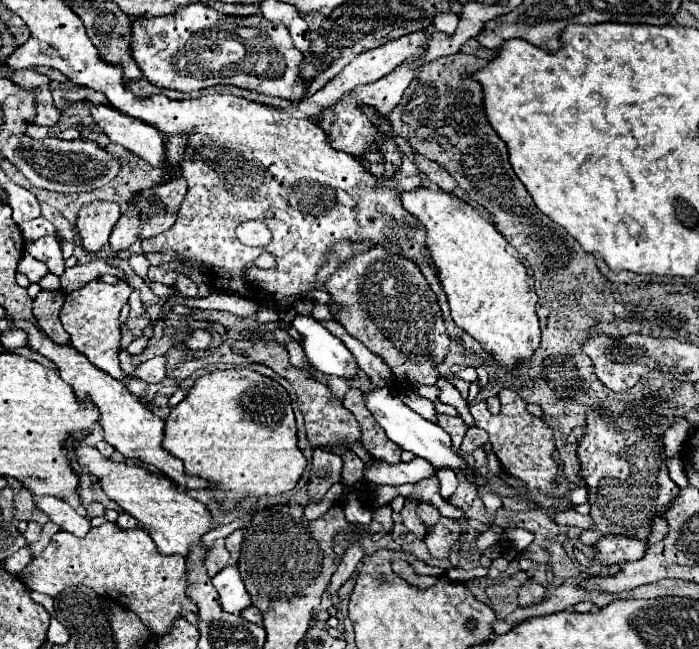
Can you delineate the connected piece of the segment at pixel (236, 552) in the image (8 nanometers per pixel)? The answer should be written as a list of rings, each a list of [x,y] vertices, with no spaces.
[[[236,530],[232,532],[228,538],[226,538],[226,549],[230,552],[231,559],[236,563],[241,555],[241,547],[243,543],[242,530]]]

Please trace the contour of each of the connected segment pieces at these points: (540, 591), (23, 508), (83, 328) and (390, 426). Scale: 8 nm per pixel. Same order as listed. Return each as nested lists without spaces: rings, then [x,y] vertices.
[[[528,580],[522,588],[520,588],[520,594],[518,594],[518,602],[520,602],[520,606],[532,606],[532,604],[538,604],[538,602],[542,602],[544,600],[544,596],[546,596],[546,590],[540,586],[540,584],[536,584],[536,582],[532,582],[532,580]]]
[[[22,488],[16,496],[14,496],[14,504],[16,504],[16,520],[36,520],[38,524],[46,524],[48,516],[38,512],[38,508],[34,508],[34,494],[28,488]]]
[[[92,280],[80,290],[74,290],[66,294],[66,302],[60,310],[60,320],[64,330],[70,334],[70,344],[82,352],[94,366],[100,370],[108,372],[112,378],[122,382],[134,396],[144,396],[148,390],[148,384],[138,380],[138,378],[128,378],[126,372],[120,368],[120,340],[122,340],[122,330],[120,330],[120,310],[128,302],[126,298],[130,296],[132,286],[130,284],[106,284],[102,280]]]
[[[372,388],[372,390],[362,390],[366,408],[370,410],[372,416],[376,416],[376,422],[384,428],[386,436],[398,444],[402,450],[410,450],[416,456],[422,456],[426,460],[430,460],[436,468],[466,468],[466,462],[452,450],[452,442],[448,432],[444,432],[438,424],[424,420],[420,414],[416,414],[414,410],[410,410],[398,394],[394,394],[390,388]]]

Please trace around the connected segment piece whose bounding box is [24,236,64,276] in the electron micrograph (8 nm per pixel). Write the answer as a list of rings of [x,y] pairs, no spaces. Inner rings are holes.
[[[42,236],[42,238],[26,244],[24,250],[30,256],[34,256],[36,260],[42,260],[52,274],[60,276],[64,272],[62,248],[60,248],[60,240],[56,236]]]

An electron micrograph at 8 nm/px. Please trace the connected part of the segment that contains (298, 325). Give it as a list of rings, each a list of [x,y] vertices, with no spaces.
[[[296,316],[292,326],[302,334],[302,348],[314,368],[332,376],[340,376],[348,382],[356,378],[360,370],[356,358],[320,322],[316,322],[312,316]]]

